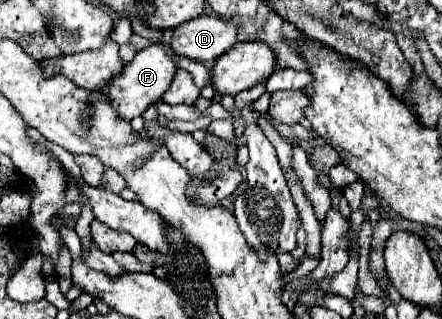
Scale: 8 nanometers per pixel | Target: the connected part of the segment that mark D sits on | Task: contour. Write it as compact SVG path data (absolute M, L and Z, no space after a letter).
M200 16L172 30L170 46L176 56L212 62L236 44L236 26L218 16Z

